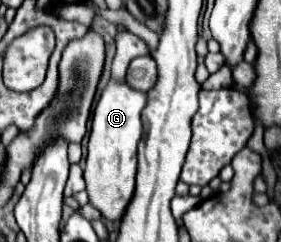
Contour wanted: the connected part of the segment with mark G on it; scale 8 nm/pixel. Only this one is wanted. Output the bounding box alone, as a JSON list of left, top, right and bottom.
[85,81,147,221]

